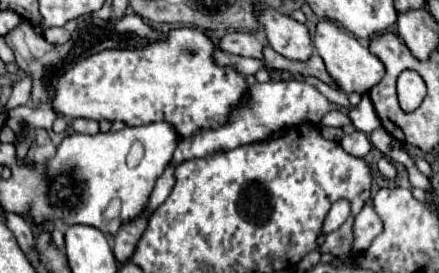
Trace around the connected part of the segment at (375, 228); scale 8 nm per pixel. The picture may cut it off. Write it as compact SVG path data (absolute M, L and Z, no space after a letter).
M366 204L354 220L354 236L356 236L354 252L366 250L380 232L382 232L380 216L376 214L376 210L370 204Z

